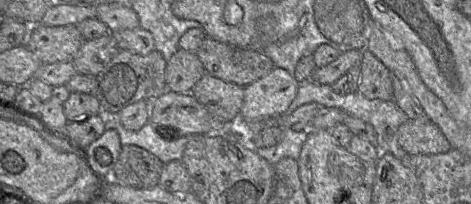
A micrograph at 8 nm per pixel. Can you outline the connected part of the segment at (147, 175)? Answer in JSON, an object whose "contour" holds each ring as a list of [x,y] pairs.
{"contour":[[[137,145],[121,146],[110,179],[134,188],[153,188],[159,185],[164,163],[154,154]]]}

